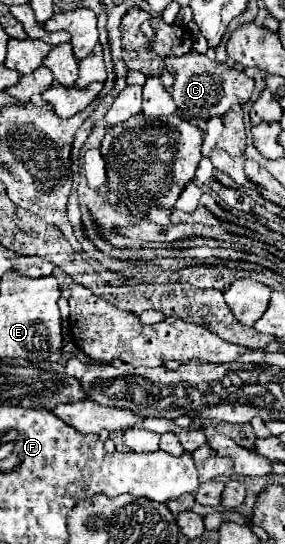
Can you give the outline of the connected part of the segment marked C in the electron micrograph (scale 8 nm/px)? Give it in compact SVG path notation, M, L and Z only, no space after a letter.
M193 50L179 58L165 58L165 68L169 70L169 74L175 76L175 84L171 88L173 102L177 104L181 114L187 118L207 120L213 116L221 116L231 108L243 106L255 88L255 82L251 78L247 78L243 70L229 68L229 66L225 66L217 60L211 60L207 56L201 56Z

